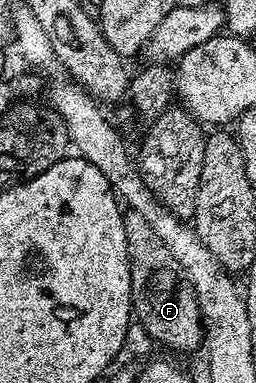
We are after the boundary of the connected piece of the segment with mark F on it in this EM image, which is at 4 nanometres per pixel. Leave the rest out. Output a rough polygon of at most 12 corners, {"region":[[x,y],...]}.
{"region":[[125,211],[135,323],[176,352],[204,343],[192,285],[142,214]]}

